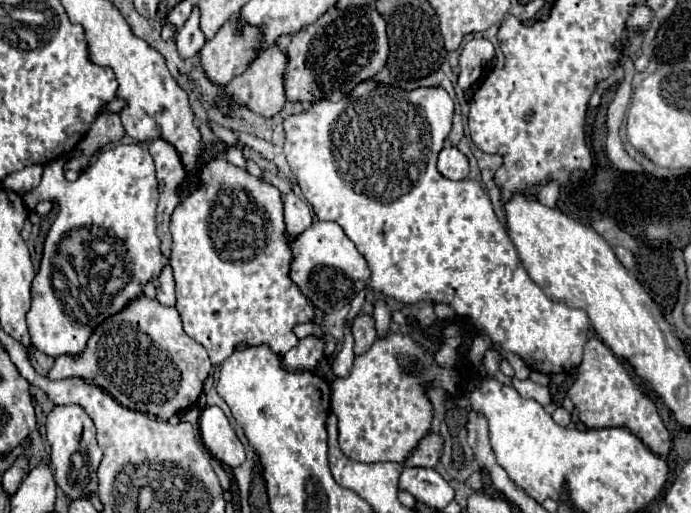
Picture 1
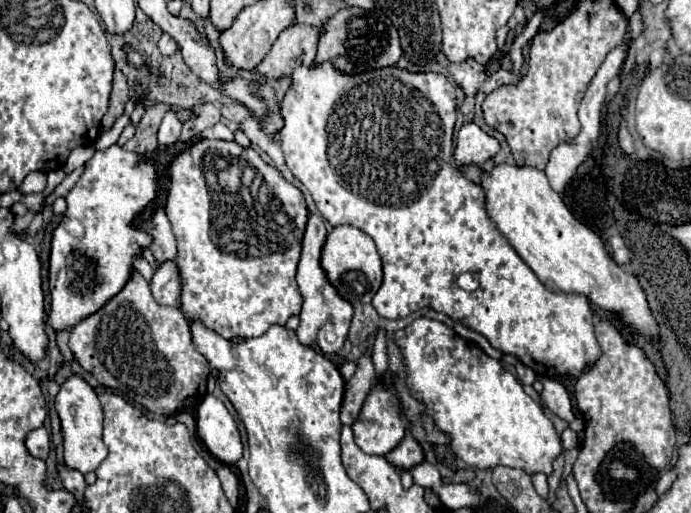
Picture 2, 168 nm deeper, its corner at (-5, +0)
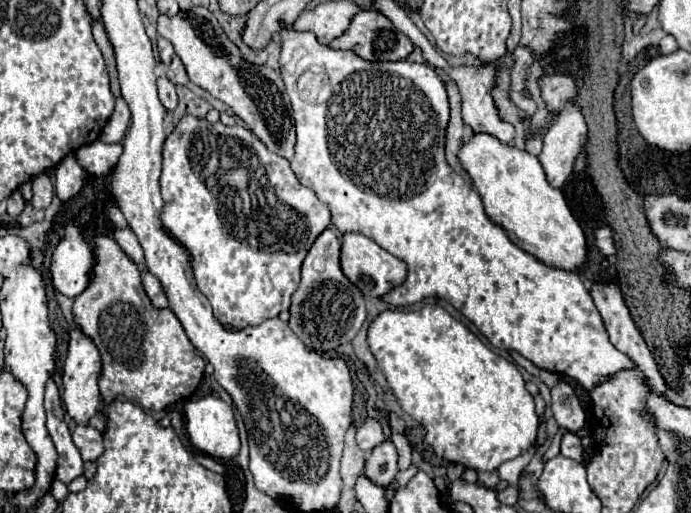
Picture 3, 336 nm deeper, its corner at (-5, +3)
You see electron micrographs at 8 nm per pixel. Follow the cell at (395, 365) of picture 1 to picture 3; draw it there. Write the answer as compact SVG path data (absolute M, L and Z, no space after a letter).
M365 420L365 424L357 428L357 446L363 452L371 452L383 440L385 440L383 428L381 428L381 424L377 420Z

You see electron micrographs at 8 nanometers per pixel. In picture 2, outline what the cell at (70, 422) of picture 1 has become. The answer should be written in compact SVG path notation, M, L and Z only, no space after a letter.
M73 375L61 385L61 391L55 399L55 409L61 419L61 431L63 431L63 459L65 467L77 469L79 473L91 473L95 471L103 459L107 457L107 447L101 439L103 429L103 409L97 399L97 393L89 383L85 383L79 375Z

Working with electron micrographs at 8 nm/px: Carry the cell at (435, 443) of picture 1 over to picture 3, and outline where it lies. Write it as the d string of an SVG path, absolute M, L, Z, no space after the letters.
M381 442L367 456L363 476L367 476L371 482L377 482L381 488L387 488L395 480L397 470L397 448L393 442Z

